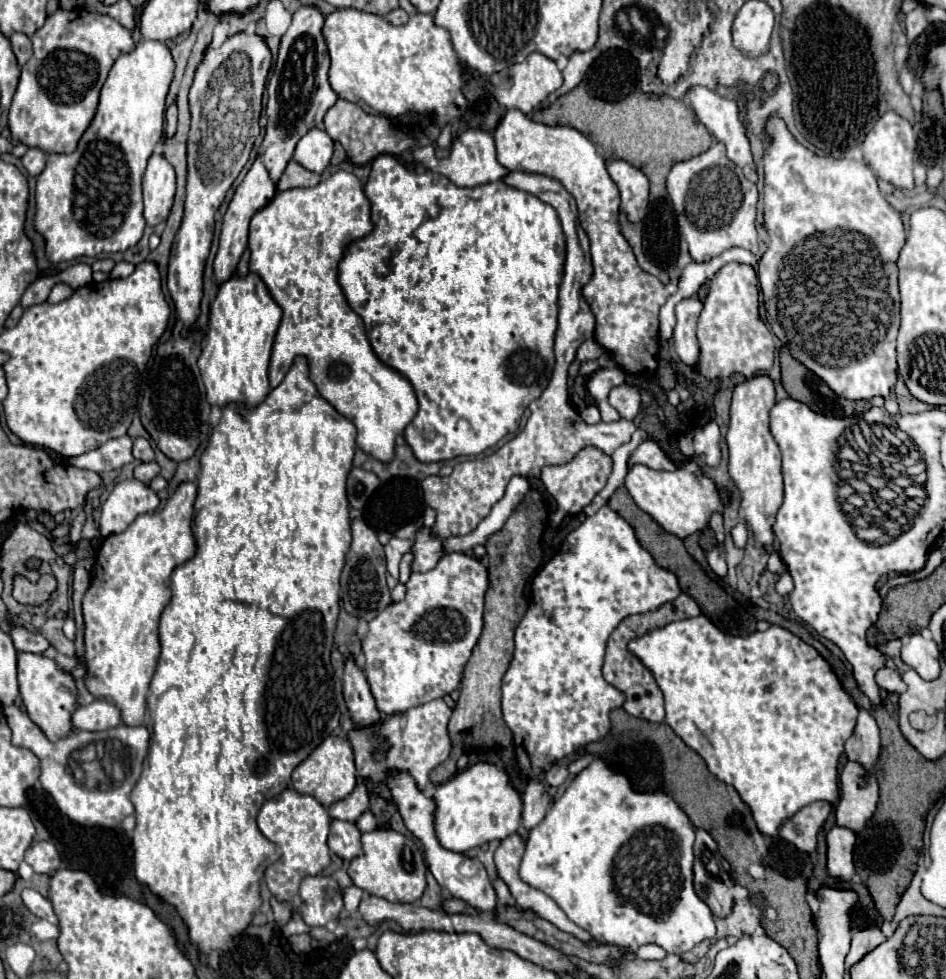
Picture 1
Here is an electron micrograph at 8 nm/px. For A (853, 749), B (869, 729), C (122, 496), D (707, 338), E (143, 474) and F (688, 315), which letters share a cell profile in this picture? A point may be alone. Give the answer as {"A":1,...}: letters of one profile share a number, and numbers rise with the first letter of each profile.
{"A":1,"B":1,"C":2,"D":3,"E":4,"F":5}

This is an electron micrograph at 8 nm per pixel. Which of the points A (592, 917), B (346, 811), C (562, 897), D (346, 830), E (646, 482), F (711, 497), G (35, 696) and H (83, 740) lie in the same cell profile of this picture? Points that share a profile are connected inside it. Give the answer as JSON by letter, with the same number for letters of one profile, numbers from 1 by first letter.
{"A":1,"B":2,"C":1,"D":3,"E":4,"F":4,"G":5,"H":6}

